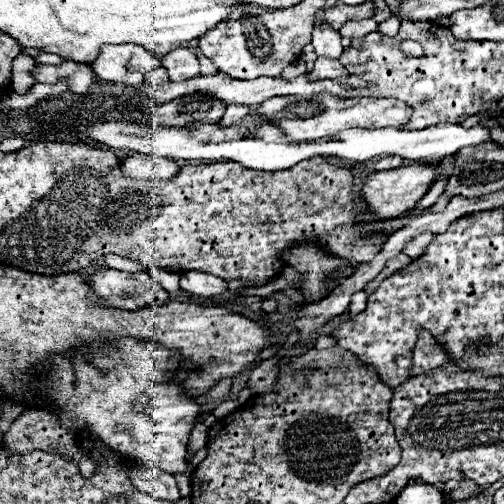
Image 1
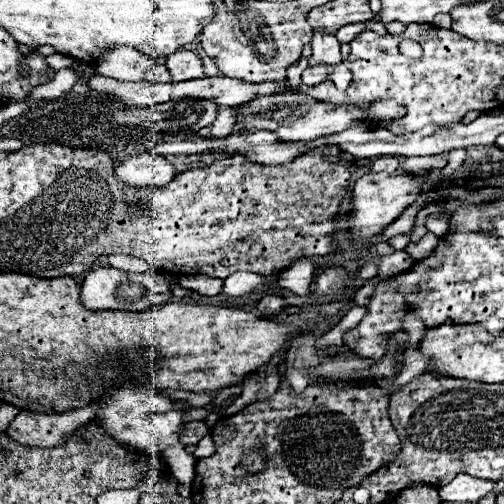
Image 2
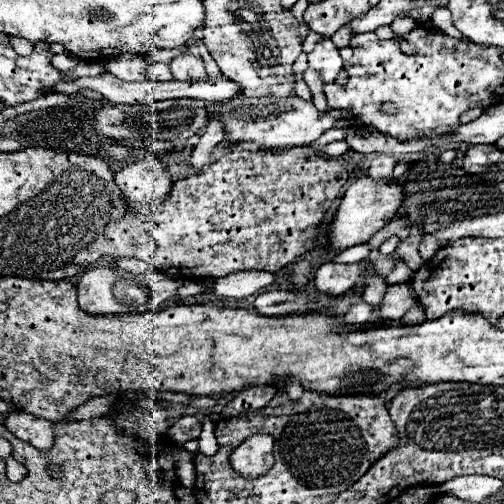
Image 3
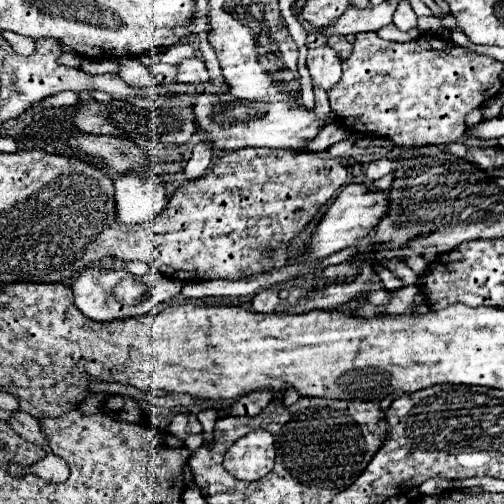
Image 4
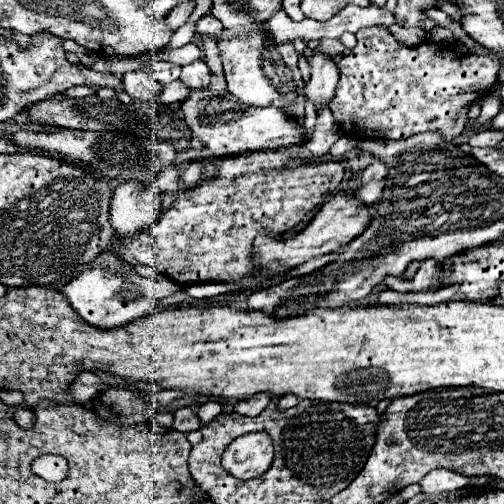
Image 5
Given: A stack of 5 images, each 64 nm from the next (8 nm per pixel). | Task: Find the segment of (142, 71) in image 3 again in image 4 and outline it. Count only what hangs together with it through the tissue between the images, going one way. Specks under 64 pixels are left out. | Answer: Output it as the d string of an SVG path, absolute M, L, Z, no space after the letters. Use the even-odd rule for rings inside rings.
M122 58L118 76L126 84L132 84L132 88L154 88L156 86L156 80L150 76L146 66L138 58Z

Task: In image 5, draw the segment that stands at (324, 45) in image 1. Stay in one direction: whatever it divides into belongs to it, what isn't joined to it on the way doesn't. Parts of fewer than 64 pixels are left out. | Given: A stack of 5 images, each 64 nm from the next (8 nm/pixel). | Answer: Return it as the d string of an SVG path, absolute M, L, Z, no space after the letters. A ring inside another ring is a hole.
M306 48L304 56L312 66L312 78L306 84L304 92L306 92L306 98L314 102L316 112L320 112L334 98L336 84L338 84L338 66L332 62L330 56L316 54L310 48Z

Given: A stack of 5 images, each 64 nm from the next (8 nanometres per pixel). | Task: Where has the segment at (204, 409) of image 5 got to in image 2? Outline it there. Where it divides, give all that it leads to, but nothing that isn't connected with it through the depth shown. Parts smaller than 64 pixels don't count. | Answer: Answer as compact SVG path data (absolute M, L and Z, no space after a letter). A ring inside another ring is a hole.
M208 428L208 432L206 432L206 436L198 442L198 448L196 448L196 452L194 452L194 456L196 458L204 458L204 456L212 456L216 452L216 448L214 448L214 442L212 442L212 434L210 434L210 428Z

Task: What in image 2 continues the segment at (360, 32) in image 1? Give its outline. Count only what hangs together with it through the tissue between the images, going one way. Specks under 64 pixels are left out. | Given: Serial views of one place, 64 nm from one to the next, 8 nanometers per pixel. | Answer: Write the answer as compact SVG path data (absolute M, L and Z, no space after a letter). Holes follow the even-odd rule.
M348 24L348 26L342 26L338 32L336 32L336 38L344 42L352 42L360 32L364 30L364 24Z

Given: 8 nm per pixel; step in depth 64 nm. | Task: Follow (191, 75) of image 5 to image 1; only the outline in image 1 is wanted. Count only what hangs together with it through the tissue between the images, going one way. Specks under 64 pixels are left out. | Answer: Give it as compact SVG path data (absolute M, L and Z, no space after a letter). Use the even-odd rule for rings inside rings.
M178 46L170 54L166 54L162 58L162 66L168 70L172 82L182 82L200 74L200 64L196 54L184 46Z

